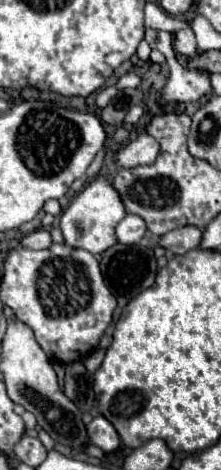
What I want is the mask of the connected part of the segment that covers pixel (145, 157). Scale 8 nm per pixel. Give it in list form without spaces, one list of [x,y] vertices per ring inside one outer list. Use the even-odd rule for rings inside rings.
[[[140,134],[136,140],[130,140],[126,146],[122,146],[114,160],[120,166],[134,168],[134,166],[148,166],[156,162],[156,156],[160,154],[160,144],[148,134]]]

